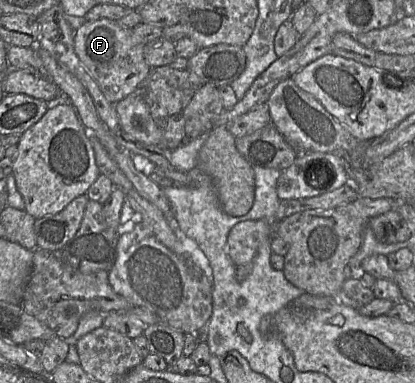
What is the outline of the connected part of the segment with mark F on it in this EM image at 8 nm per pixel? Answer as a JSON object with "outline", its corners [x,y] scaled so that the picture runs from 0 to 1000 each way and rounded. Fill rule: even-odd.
{"outline":[[[258,47],[205,55],[178,97],[178,128],[190,157],[272,272],[323,243],[354,204],[364,175],[349,159],[347,120],[323,99],[318,76]]]}

